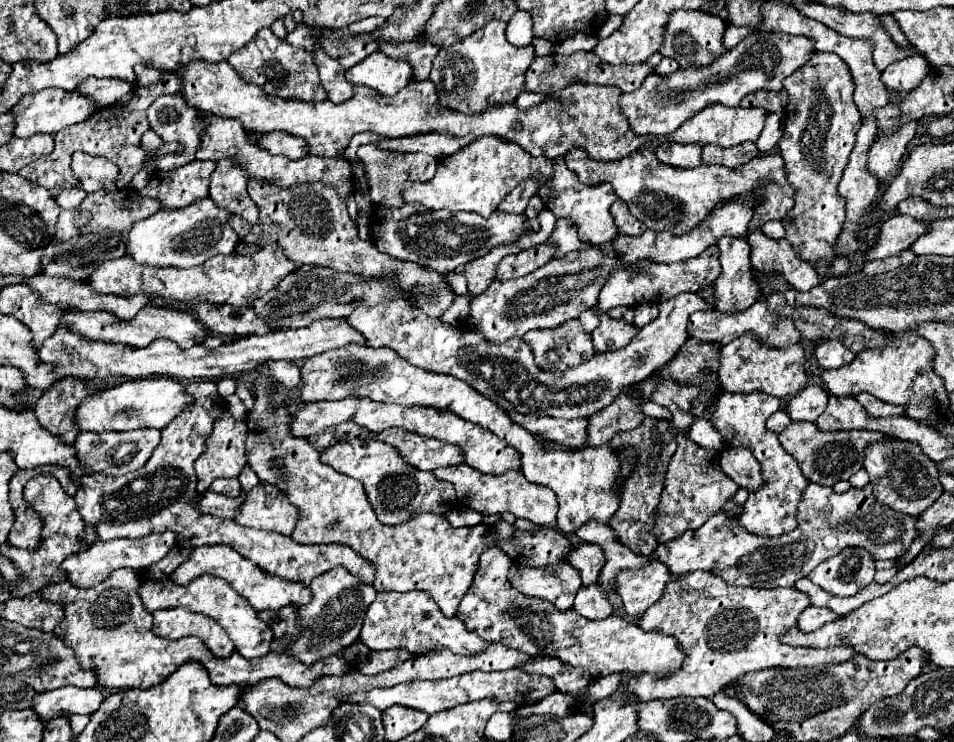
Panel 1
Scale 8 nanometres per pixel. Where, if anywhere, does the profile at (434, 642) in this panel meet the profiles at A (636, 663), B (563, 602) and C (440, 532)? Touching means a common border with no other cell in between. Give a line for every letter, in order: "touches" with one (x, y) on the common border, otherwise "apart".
A: touches (471, 630)
B: apart
C: touches (424, 592)

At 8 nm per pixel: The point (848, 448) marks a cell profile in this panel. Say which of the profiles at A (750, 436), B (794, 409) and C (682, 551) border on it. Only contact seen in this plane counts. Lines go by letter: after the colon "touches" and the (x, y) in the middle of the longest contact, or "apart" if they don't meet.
A: touches (794, 458)
B: touches (803, 421)
C: touches (820, 484)

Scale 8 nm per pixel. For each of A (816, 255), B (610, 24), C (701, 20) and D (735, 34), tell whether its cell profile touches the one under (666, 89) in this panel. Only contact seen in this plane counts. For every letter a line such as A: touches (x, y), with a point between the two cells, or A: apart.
A: touches (797, 70)
B: apart
C: touches (706, 65)
D: touches (742, 40)

